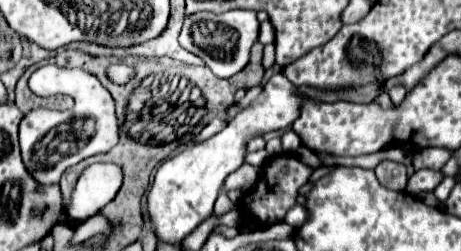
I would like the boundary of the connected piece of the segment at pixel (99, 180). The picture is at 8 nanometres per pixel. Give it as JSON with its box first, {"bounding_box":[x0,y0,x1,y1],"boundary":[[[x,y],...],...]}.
{"bounding_box":[56,163,122,225],"boundary":[[[92,163],[78,177],[78,183],[70,195],[70,203],[62,205],[56,223],[80,225],[86,219],[98,215],[122,187],[122,167],[116,163]]]}

